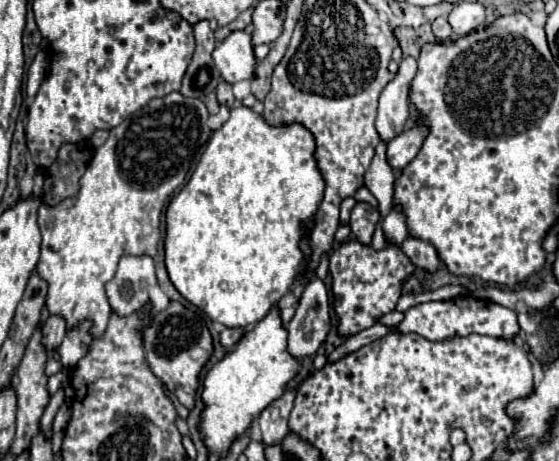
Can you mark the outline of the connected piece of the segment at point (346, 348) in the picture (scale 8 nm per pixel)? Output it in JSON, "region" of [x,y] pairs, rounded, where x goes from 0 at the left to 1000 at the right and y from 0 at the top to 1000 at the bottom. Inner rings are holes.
{"region":[[[673,698],[669,707],[662,707],[662,711],[633,725],[633,729],[626,729],[626,733],[619,733],[619,738],[615,738],[605,755],[597,755],[597,764],[587,772],[587,785],[605,785],[612,772],[619,772],[619,768],[626,768],[626,764],[633,764],[633,759],[640,759],[640,755],[648,755],[648,751],[655,751],[655,746],[662,746],[662,742],[669,742],[669,738],[691,729],[691,725],[698,725],[698,720],[708,720],[708,716],[705,716],[705,711],[694,711],[694,707],[683,707],[683,703]]]}

